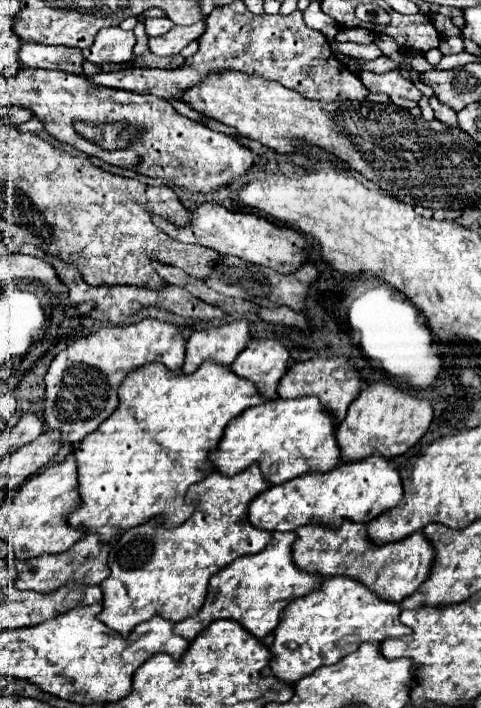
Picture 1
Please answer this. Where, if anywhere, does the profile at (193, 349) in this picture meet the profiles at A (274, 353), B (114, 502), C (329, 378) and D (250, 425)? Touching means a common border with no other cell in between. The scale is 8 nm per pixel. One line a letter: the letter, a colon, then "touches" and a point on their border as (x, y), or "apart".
A: touches (240, 352)
B: touches (204, 362)
C: apart
D: apart

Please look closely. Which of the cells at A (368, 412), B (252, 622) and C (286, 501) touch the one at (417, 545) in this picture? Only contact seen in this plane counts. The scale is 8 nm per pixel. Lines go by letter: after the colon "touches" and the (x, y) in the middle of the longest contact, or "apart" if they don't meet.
A: apart
B: touches (298, 566)
C: touches (330, 527)

